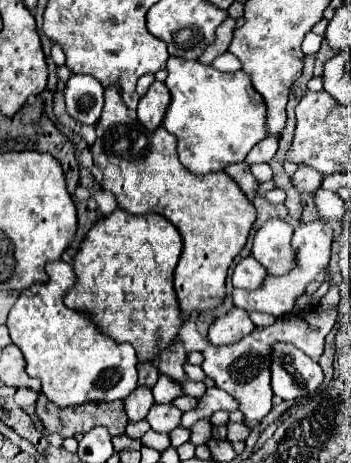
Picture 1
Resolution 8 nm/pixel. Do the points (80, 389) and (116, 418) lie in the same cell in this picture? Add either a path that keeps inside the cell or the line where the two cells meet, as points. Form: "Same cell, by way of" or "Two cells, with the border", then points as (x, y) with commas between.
Two cells, with the border (41, 395), (46, 396), (48, 400), (51, 400), (59, 407), (74, 407), (80, 404), (113, 402), (114, 400), (123, 401)

